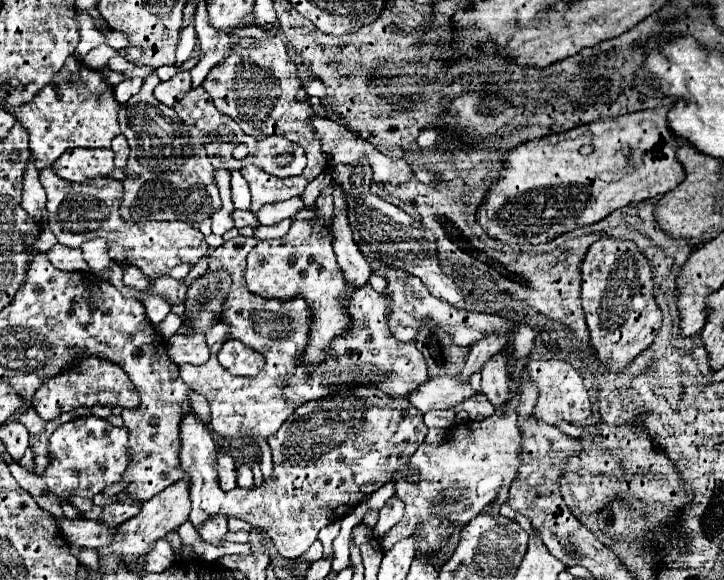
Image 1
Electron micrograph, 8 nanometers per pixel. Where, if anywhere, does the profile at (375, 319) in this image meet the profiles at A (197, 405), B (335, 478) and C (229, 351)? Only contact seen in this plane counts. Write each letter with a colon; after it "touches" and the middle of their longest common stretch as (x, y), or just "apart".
A: touches (207, 401)
B: touches (296, 410)
C: touches (253, 349)

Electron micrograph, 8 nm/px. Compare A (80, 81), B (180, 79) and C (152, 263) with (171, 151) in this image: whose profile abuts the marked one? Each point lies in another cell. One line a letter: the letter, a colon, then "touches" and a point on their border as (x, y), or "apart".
A: touches (117, 119)
B: touches (157, 99)
C: touches (147, 220)

